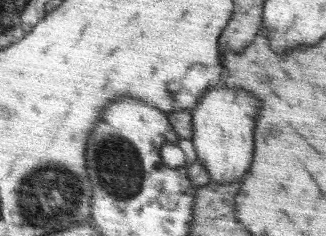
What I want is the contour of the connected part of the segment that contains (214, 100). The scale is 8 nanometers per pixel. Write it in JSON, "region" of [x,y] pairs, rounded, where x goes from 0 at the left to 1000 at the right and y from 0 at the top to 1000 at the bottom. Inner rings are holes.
{"region":[[[660,369],[601,441],[589,470],[592,602],[604,682],[641,725],[641,771],[709,775],[748,754],[776,678],[776,551],[794,475],[794,424],[739,373]]]}

